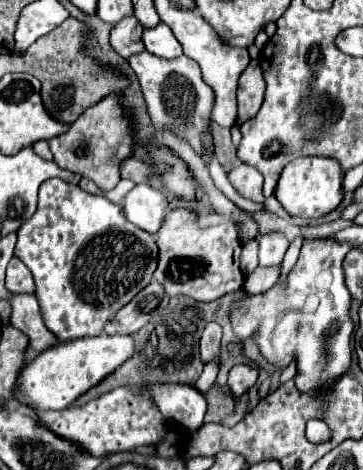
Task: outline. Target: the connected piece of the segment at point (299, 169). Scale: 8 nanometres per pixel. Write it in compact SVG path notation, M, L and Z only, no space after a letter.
M302 156L292 160L280 174L278 186L276 186L276 200L282 204L282 208L300 218L320 218L334 210L342 200L342 172L336 160L332 158L320 158L320 156Z

